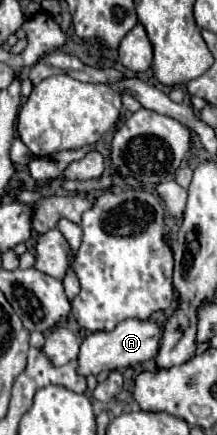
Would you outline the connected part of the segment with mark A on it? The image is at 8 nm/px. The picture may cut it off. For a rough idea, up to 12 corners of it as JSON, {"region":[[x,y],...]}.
{"region":[[119,322],[89,334],[79,374],[125,370],[159,352],[165,322]]}

